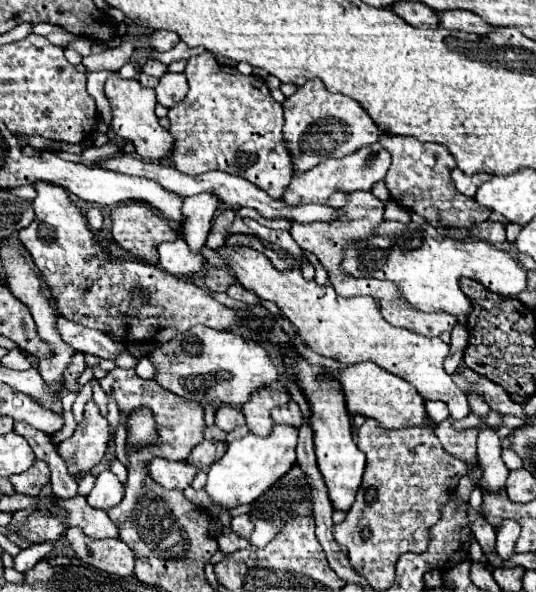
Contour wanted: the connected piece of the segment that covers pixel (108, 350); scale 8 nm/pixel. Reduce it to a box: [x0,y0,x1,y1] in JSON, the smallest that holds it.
[58,317,138,369]

